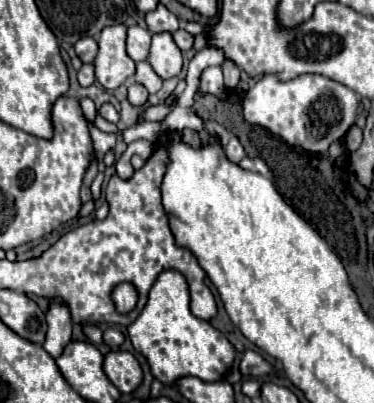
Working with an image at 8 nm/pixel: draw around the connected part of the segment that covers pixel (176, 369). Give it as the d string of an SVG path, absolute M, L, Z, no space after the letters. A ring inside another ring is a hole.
M162 272L150 288L148 302L134 324L128 328L130 342L148 364L154 378L172 384L180 376L198 376L202 382L224 380L236 358L234 346L210 322L196 318L190 312L190 288L180 272Z

